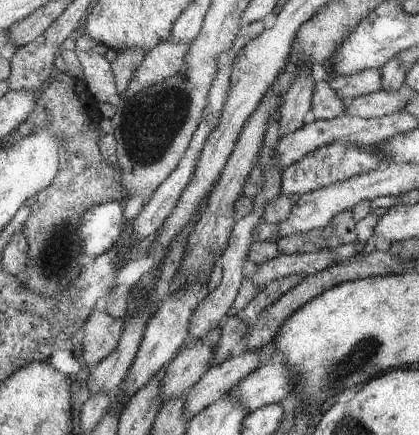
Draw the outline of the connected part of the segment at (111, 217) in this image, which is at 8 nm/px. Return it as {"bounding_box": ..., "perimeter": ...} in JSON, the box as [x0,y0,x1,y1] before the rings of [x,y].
{"bounding_box":[82,202,128,259],"perimeter":[[[106,202],[82,215],[82,253],[93,259],[106,253],[116,242],[128,221],[120,202]]]}

